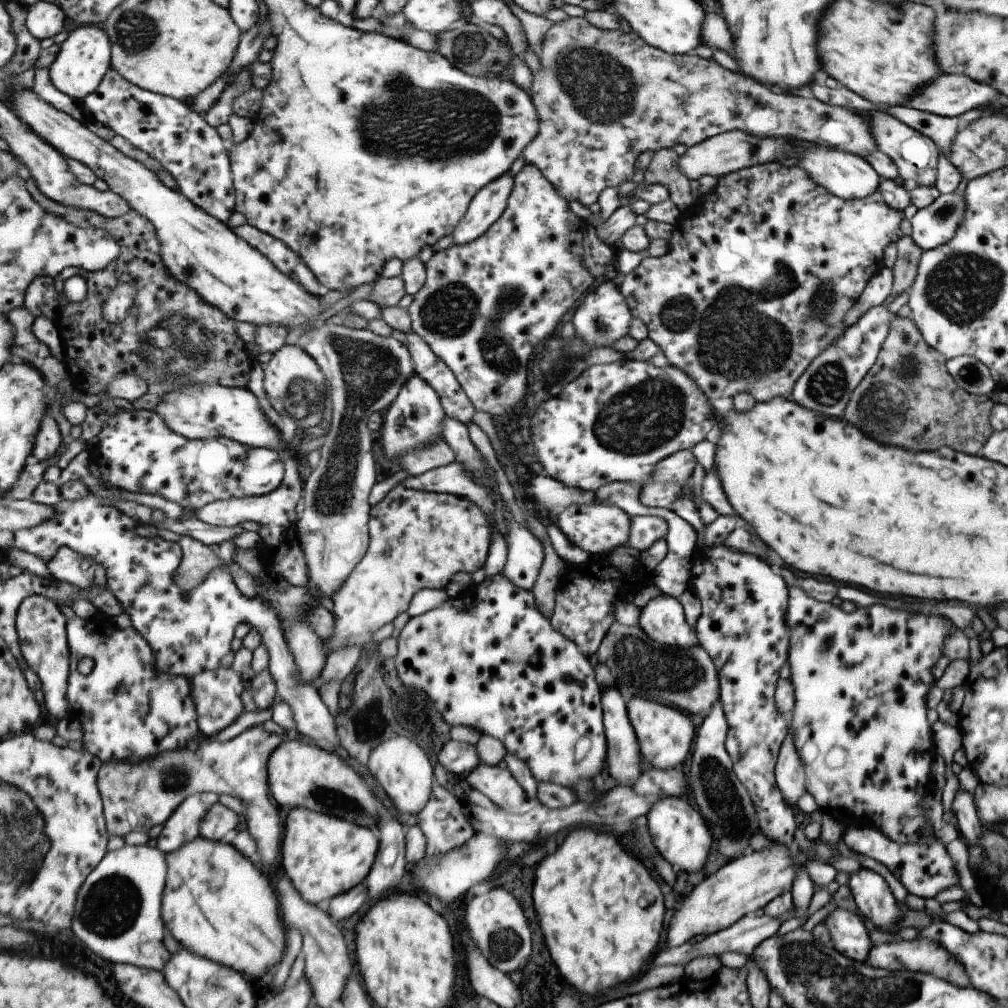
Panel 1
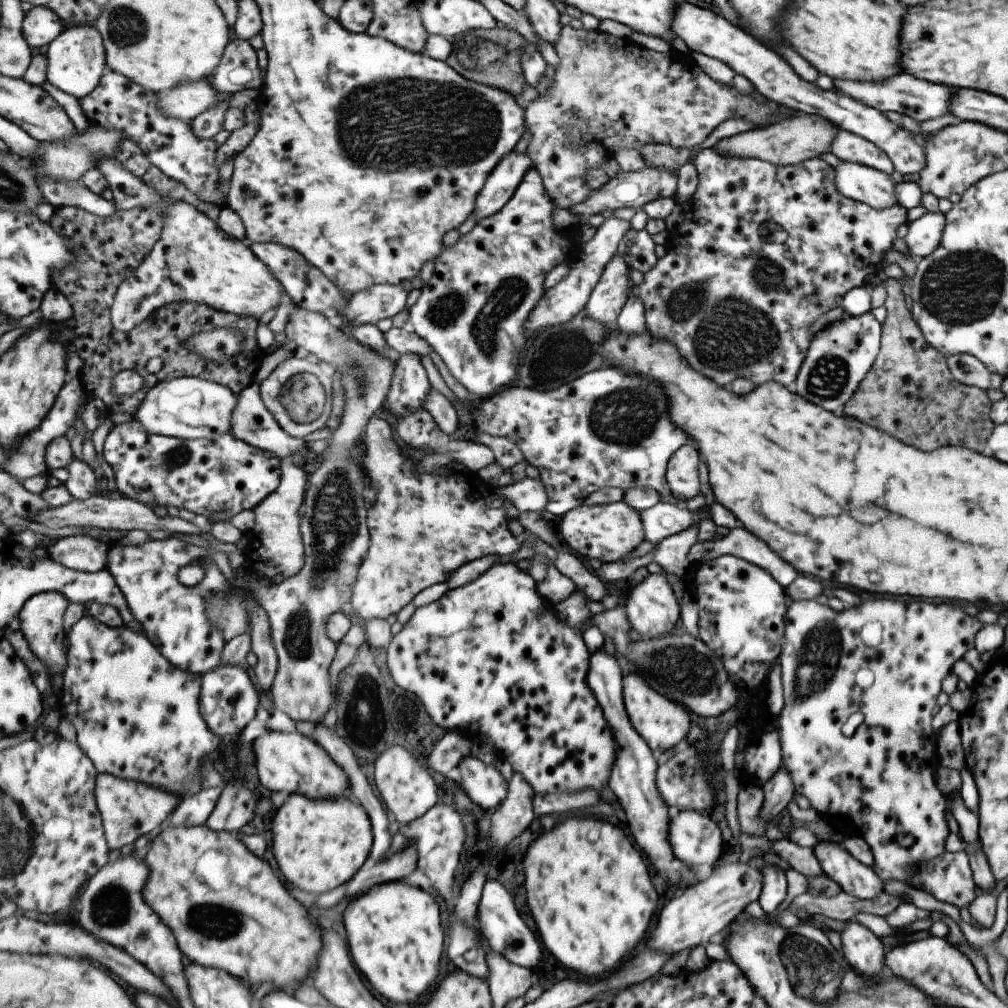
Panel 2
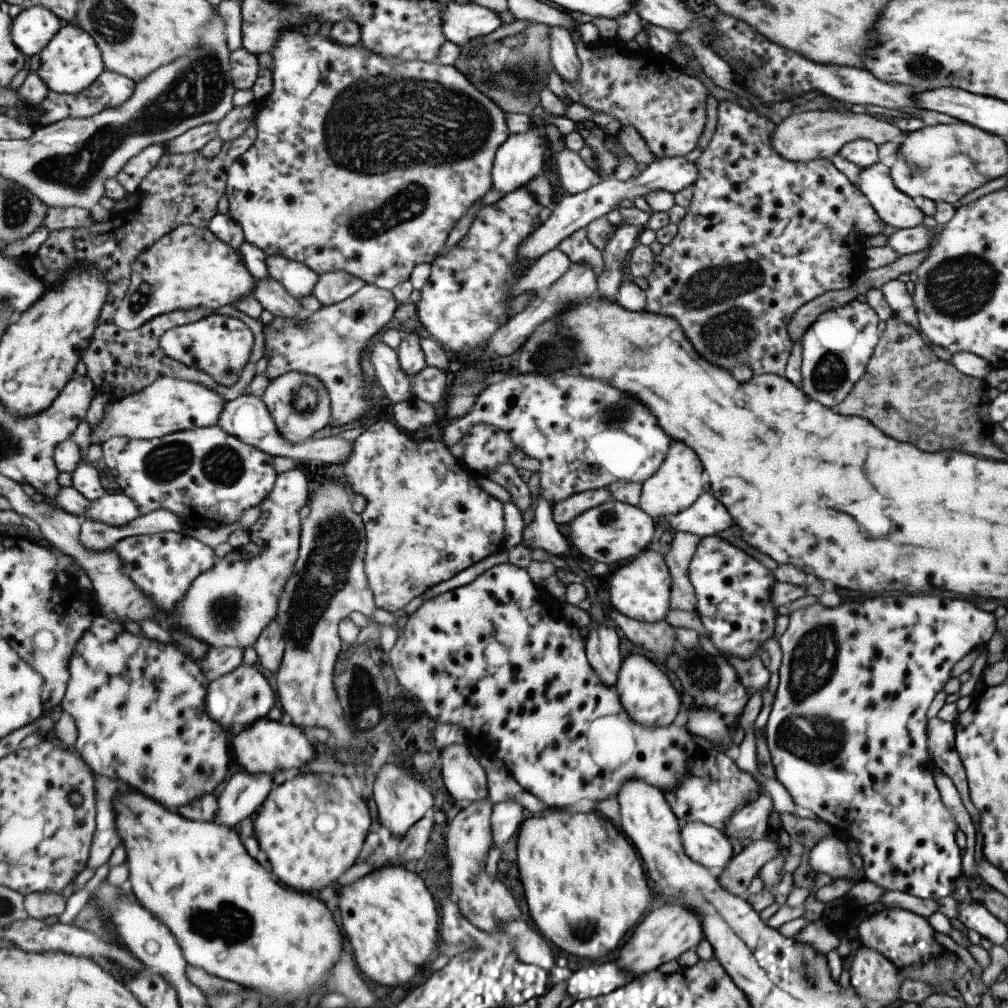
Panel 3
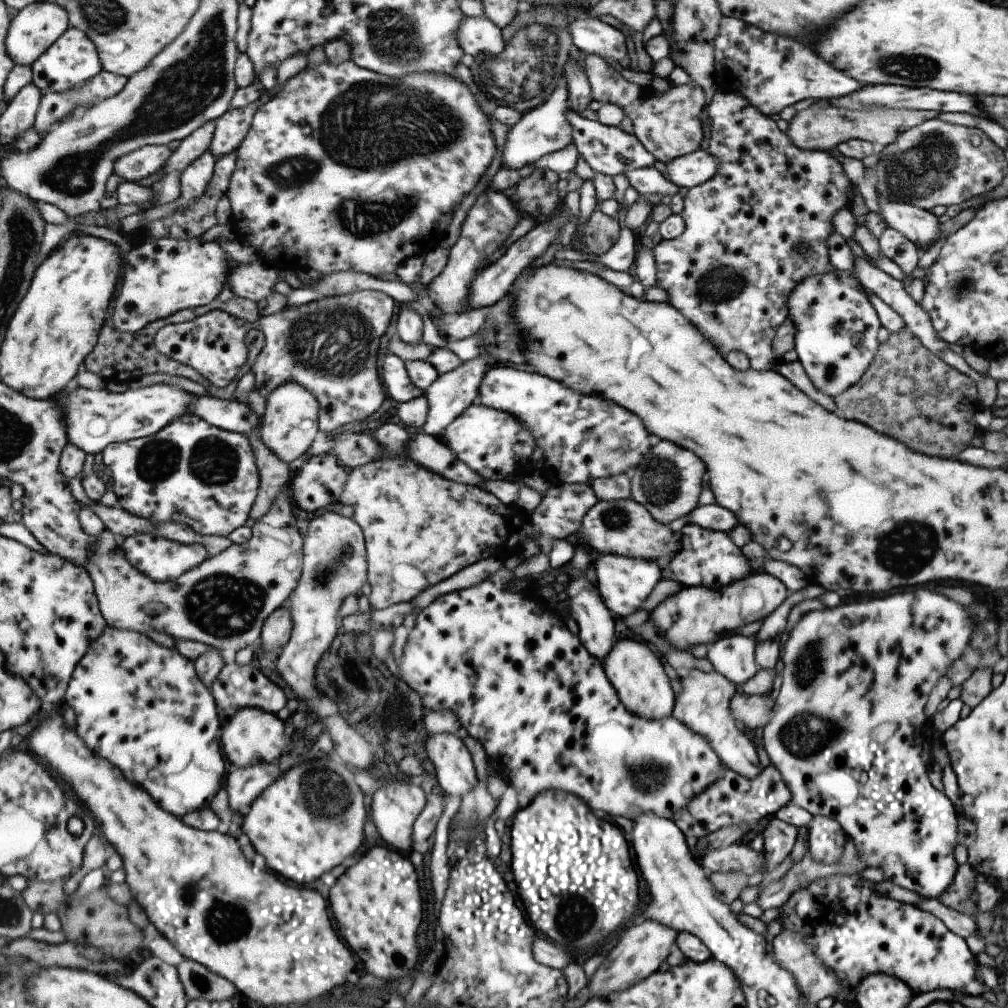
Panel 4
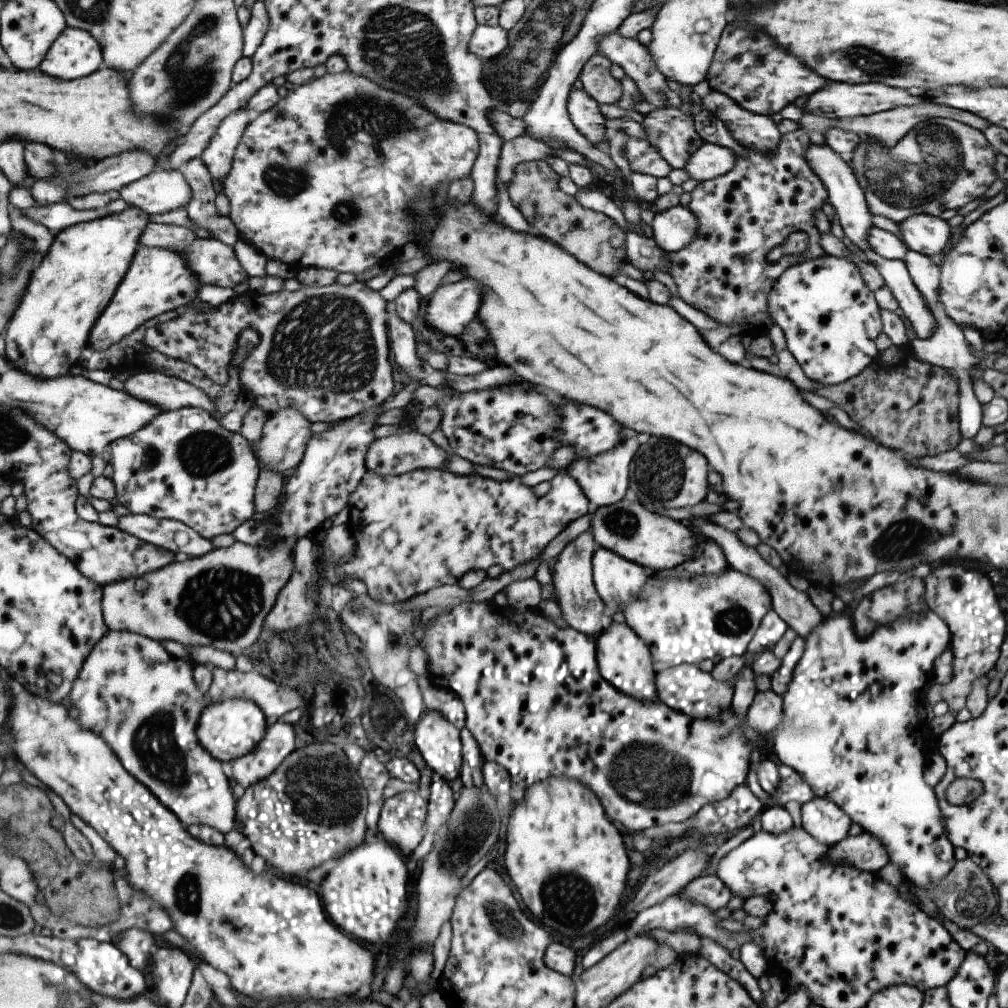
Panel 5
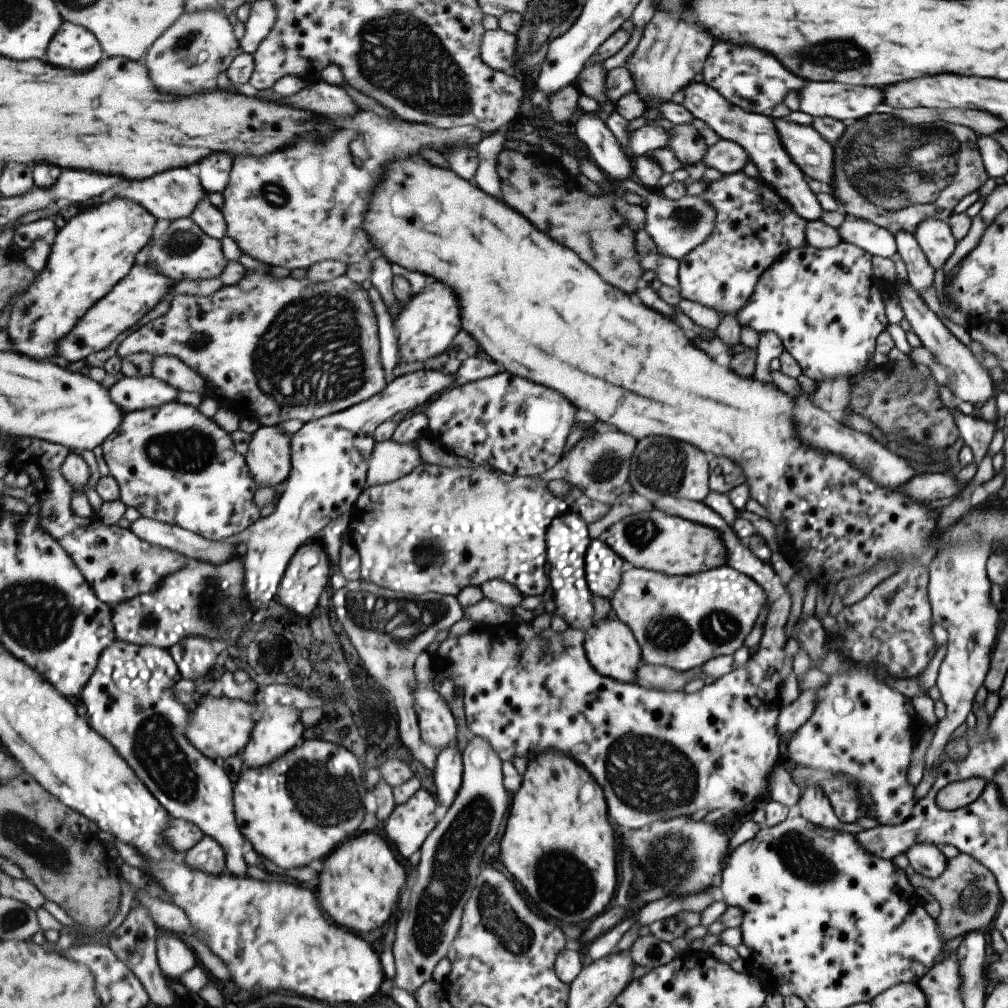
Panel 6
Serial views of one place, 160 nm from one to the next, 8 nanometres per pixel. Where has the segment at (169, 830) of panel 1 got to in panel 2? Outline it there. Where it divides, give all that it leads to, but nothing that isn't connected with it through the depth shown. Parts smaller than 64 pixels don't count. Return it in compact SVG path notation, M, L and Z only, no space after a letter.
M224 785L222 788L205 788L201 792L183 798L179 806L172 812L170 824L173 826L207 825L224 788Z

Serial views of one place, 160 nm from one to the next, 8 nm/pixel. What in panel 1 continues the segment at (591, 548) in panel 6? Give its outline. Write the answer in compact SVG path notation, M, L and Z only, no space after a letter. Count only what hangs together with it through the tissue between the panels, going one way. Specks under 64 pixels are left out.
M655 596L640 606L637 626L650 640L670 648L689 651L698 644L693 628L685 622L681 604L674 597Z

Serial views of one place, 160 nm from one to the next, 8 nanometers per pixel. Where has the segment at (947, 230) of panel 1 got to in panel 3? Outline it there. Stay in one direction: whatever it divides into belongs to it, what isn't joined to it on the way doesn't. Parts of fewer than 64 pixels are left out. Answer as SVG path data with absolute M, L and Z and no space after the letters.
M922 224L914 228L897 229L887 238L886 246L899 256L911 257L912 254L923 250L923 248L930 248L931 240L933 240L931 229Z

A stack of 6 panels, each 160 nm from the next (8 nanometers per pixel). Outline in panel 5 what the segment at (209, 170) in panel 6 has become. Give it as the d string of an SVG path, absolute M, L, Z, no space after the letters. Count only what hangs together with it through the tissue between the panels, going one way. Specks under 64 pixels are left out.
M245 109L229 115L222 121L217 134L200 156L215 181L224 181L230 175L238 144L249 124Z

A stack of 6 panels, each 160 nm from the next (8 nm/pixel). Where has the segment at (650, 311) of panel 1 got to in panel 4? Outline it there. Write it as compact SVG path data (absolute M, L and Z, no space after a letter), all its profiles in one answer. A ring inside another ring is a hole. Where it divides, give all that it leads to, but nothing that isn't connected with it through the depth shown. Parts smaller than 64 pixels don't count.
M716 90L711 100L706 103L708 116L711 120L710 131L706 151L711 153L717 160L718 170L703 184L687 189L683 197L684 207L680 212L684 220L685 230L677 237L665 242L657 243L652 248L654 265L656 268L656 286L663 288L667 292L669 303L674 306L690 323L706 338L713 347L722 348L726 353L730 350L744 352L749 359L750 367L756 371L767 371L778 364L778 359L772 353L770 344L776 333L777 327L787 318L786 298L788 292L804 276L815 273L829 272L833 270L828 259L828 248L826 238L834 230L831 226L831 217L836 210L848 208L849 198L851 198L851 184L845 176L841 165L827 151L808 151L797 148L783 131L779 131L775 126L775 121L756 108L753 108L746 98L732 90ZM799 242L806 242L809 250L804 254L796 252L795 248Z

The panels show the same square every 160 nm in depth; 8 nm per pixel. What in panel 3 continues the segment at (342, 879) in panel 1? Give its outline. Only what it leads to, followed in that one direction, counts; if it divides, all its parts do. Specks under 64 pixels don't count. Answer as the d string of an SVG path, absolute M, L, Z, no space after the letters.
M308 772L295 774L283 784L275 785L254 824L254 834L259 838L261 848L267 852L273 872L287 886L301 892L313 892L323 890L329 884L335 885L343 872L357 862L363 846L367 844L365 840L370 835L373 818L354 780L331 772Z

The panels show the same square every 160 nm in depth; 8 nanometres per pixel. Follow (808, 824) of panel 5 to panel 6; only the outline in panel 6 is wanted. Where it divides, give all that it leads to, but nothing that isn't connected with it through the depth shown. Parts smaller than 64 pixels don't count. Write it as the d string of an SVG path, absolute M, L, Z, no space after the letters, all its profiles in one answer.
M817 788L802 790L798 797L797 806L799 806L799 812L801 813L800 817L813 824L815 829L839 830L839 832L847 832L853 836L863 830L857 823L843 824L835 816L829 800Z

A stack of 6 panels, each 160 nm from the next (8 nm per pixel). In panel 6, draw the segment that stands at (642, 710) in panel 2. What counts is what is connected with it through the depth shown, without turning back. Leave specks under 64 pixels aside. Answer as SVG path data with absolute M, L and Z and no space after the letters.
M610 611L603 618L593 621L591 628L586 628L587 632L587 661L595 670L603 672L603 676L615 676L615 680L629 680L635 676L635 668L639 668L642 663L642 649L639 648L638 641L631 633L629 626L623 624Z

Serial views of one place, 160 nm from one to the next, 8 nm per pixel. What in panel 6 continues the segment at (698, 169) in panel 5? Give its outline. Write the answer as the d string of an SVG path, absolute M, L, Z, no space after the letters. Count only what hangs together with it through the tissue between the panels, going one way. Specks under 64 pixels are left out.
M719 139L715 144L707 145L705 154L701 156L705 168L716 170L722 176L742 171L748 156L745 150L735 142Z

